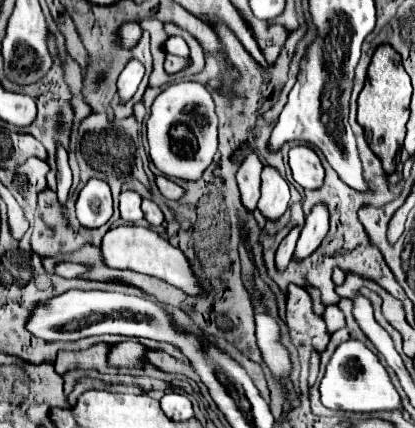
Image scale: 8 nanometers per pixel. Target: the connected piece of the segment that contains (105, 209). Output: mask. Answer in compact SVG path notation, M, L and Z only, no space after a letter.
M89 180L77 198L77 218L85 228L99 228L113 216L113 200L109 184Z

